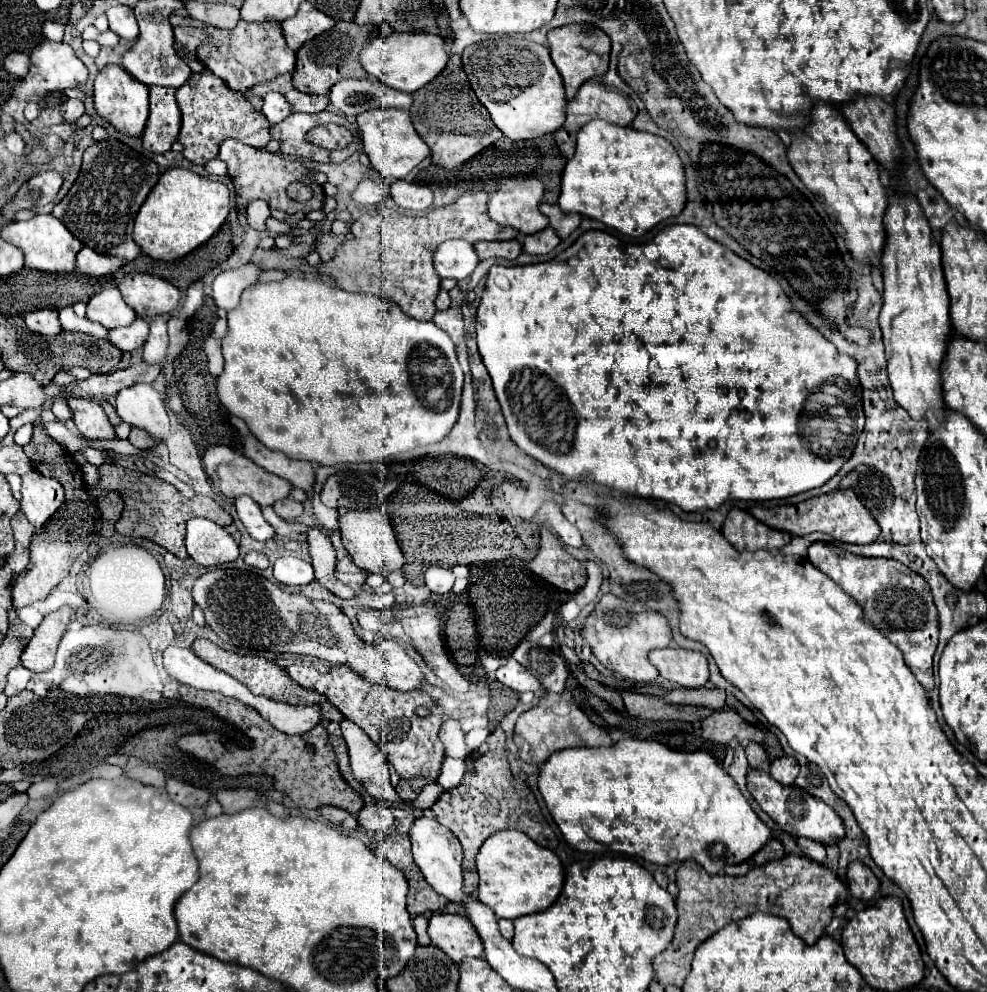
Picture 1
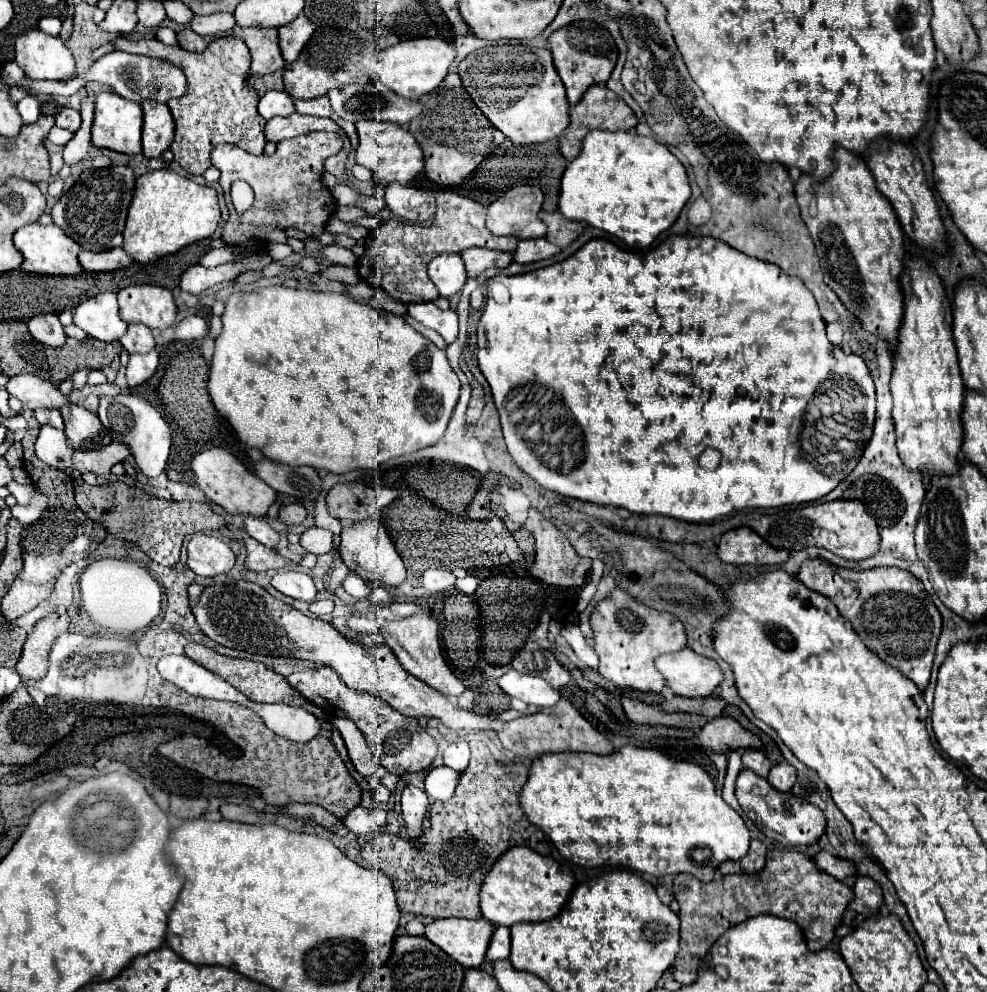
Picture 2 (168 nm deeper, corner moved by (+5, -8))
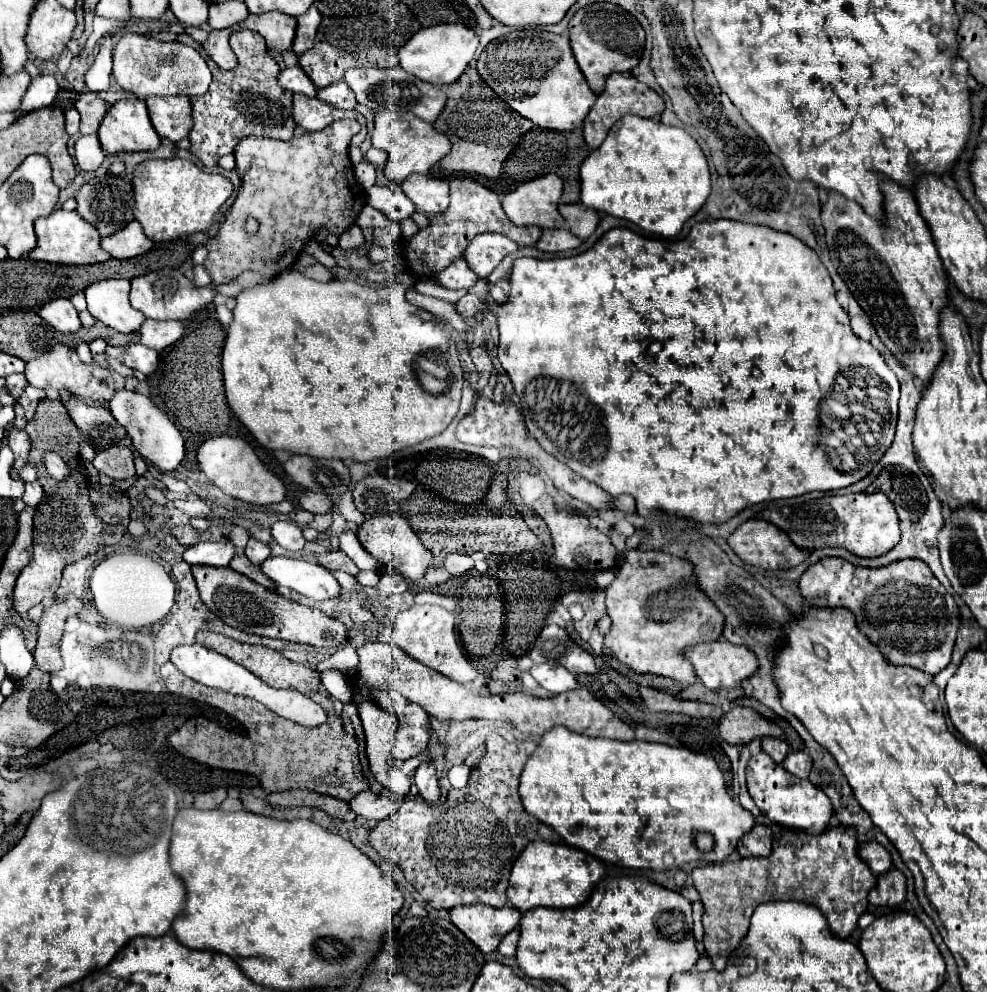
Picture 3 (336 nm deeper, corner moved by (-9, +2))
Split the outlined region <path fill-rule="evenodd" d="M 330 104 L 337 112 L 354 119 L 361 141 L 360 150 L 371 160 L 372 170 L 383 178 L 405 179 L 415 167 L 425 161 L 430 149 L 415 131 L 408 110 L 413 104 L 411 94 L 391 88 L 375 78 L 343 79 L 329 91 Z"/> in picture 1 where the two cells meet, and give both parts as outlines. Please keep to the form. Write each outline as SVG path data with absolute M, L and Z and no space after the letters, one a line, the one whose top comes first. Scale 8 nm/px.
M375 78L339 80L332 86L328 96L337 112L350 120L362 112L378 108L408 111L414 101L411 94L391 88Z
M399 108L368 110L356 116L354 122L359 131L360 150L371 160L373 172L377 170L383 178L389 176L389 181L405 179L419 163L424 162L429 156L430 149L415 131L410 114L406 110Z

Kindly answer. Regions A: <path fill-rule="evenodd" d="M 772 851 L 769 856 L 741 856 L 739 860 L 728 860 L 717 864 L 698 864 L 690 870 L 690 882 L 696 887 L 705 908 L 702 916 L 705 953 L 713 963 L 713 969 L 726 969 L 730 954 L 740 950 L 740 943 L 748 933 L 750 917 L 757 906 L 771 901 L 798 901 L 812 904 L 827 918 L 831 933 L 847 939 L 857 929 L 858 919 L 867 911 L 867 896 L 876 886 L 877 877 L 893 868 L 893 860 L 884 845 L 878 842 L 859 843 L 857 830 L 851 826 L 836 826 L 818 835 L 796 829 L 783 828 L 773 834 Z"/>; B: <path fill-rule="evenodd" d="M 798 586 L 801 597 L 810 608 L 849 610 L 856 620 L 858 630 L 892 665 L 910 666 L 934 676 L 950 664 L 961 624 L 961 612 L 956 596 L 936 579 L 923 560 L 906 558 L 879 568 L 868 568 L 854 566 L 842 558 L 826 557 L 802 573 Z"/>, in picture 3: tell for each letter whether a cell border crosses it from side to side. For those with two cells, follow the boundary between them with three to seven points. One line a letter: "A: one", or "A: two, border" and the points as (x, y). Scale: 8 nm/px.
A: two, border (859, 843), (857, 847), (858, 856), (876, 877)
B: one

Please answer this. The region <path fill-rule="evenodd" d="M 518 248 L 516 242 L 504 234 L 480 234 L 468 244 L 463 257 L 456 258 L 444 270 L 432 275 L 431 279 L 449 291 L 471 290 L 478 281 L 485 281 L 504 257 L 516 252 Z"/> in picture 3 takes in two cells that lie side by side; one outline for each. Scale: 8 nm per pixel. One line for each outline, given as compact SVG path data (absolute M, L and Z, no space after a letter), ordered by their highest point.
M483 233L473 238L468 244L463 258L469 270L472 270L480 281L485 281L487 276L504 260L504 257L516 252L518 248L516 242L504 234Z
M456 258L452 264L448 267L444 267L444 270L431 276L431 279L437 285L443 287L446 290L471 290L478 281L476 274L469 270L468 264L465 262L465 258Z

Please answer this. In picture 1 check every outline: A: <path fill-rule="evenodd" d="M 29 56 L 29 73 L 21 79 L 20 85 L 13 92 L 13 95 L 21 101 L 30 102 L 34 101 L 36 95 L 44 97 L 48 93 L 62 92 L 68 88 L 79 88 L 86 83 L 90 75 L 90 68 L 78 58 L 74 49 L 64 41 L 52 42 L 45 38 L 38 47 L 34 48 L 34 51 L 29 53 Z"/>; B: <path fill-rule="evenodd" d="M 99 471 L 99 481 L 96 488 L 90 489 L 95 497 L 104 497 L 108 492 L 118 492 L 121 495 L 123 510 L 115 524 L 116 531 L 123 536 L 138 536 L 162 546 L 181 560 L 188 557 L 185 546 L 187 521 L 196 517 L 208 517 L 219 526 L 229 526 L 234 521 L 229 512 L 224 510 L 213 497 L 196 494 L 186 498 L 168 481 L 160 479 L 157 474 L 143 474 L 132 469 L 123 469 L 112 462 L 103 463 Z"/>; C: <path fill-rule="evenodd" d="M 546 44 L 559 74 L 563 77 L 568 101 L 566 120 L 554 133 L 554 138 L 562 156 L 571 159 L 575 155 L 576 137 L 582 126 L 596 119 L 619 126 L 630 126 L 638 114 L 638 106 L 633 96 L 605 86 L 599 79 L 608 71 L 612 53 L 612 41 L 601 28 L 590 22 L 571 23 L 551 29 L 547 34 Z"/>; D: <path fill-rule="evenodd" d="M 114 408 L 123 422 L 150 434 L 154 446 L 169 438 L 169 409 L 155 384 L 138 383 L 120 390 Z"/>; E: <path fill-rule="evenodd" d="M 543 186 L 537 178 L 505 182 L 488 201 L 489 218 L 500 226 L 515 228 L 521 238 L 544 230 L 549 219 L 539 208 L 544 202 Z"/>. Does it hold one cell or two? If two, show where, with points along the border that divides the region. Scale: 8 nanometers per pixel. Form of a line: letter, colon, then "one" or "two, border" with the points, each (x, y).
A: one
B: one
C: two, border (598, 78), (595, 76), (587, 79), (568, 101)
D: one
E: one

